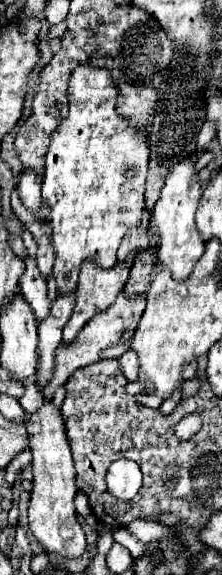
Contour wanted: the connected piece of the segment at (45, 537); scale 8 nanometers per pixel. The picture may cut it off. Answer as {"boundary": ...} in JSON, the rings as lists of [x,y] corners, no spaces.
{"boundary":[[[45,402],[39,410],[25,416],[25,428],[29,434],[29,448],[33,454],[33,492],[29,504],[29,528],[39,544],[53,554],[65,558],[77,558],[85,552],[85,534],[75,514],[75,468],[71,448],[65,434],[61,410],[53,402]]]}

